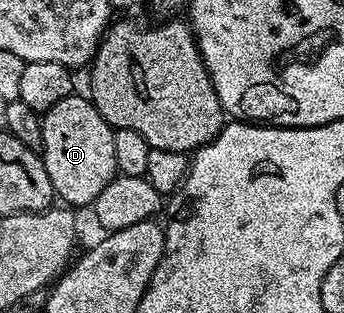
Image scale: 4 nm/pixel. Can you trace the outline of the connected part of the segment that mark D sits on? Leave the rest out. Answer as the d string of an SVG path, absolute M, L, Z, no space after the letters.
M88 99L62 100L55 108L42 113L43 118L43 163L47 166L49 182L53 182L56 197L63 196L67 206L86 204L91 206L95 196L109 186L117 174L111 158L110 124L103 123L99 111L91 106Z

